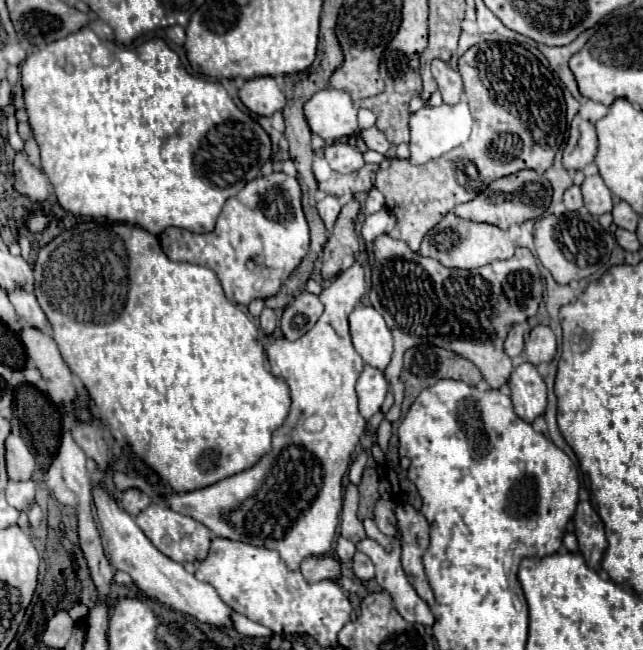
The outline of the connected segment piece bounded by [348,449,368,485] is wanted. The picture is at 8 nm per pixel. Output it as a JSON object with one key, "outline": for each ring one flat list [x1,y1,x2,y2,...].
{"outline":[[362,449,362,451,358,453,358,457,352,461,352,465,350,465,350,473,348,473,348,479,350,479,354,485,360,481,362,471,364,471,364,467,366,467,366,461,368,461,368,453]]}

